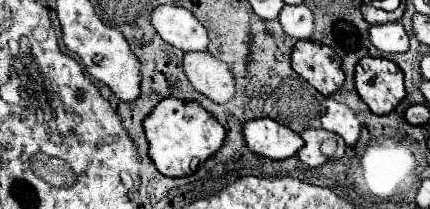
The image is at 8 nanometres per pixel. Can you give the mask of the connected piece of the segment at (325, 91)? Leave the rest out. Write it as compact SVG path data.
M297 41L291 53L293 69L321 95L333 95L343 87L345 75L339 55L317 41Z

